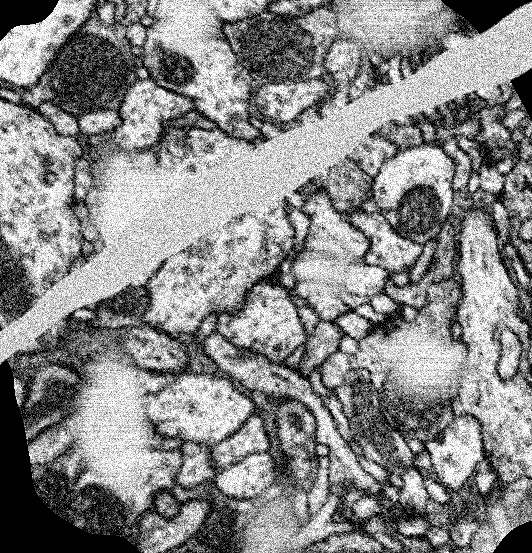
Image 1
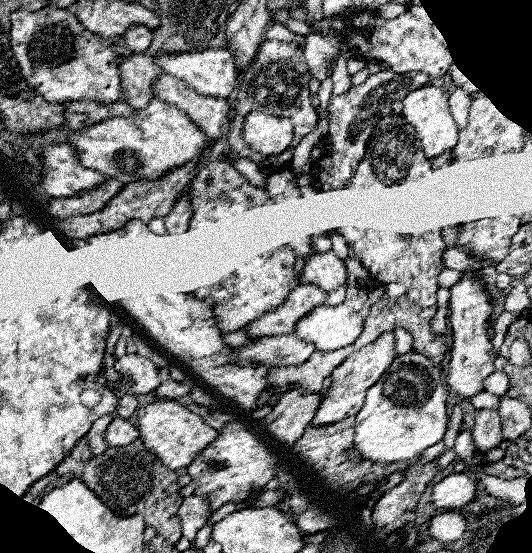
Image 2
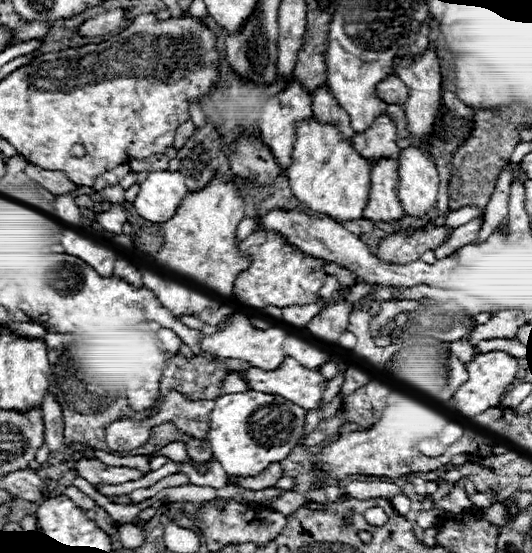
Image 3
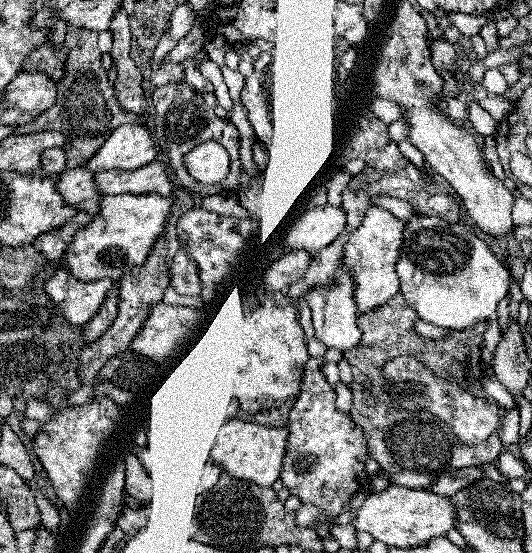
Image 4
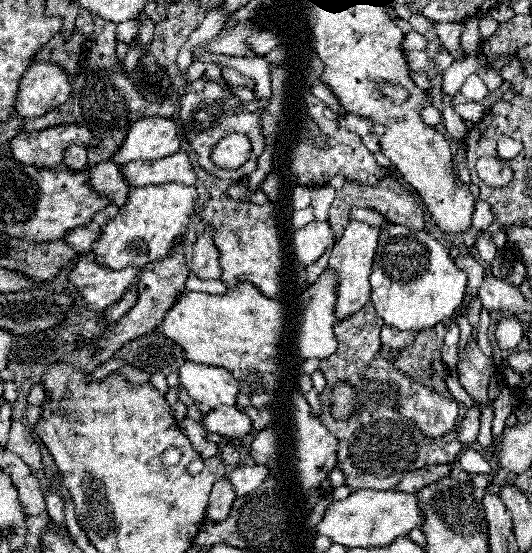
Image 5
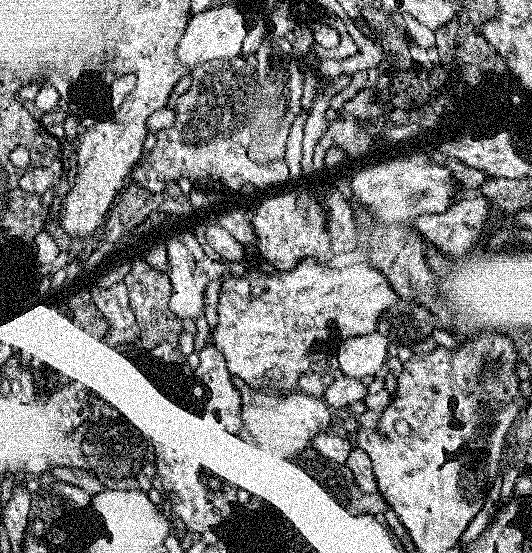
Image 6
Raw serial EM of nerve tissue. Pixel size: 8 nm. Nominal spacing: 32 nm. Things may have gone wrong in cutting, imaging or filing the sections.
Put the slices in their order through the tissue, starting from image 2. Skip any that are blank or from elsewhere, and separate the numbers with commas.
2, 4, 5, 6, 1, 3

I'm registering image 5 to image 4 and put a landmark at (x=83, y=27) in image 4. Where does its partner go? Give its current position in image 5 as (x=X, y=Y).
(x=95, y=21)

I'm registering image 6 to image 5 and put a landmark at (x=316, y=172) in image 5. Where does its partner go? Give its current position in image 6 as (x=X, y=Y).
(x=203, y=174)

